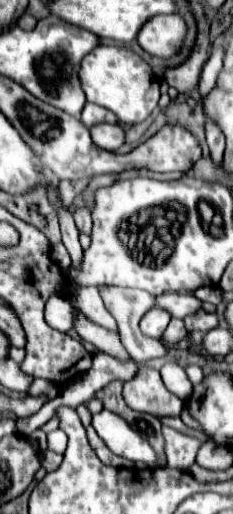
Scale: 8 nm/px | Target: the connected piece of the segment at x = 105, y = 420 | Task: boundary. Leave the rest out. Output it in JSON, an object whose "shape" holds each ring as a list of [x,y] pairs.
{"shape":[[[103,409],[101,413],[93,415],[91,425],[115,455],[135,463],[143,461],[147,467],[159,467],[155,449],[139,433],[129,429],[129,425],[125,425],[125,421],[121,421],[121,417],[115,413]]]}

